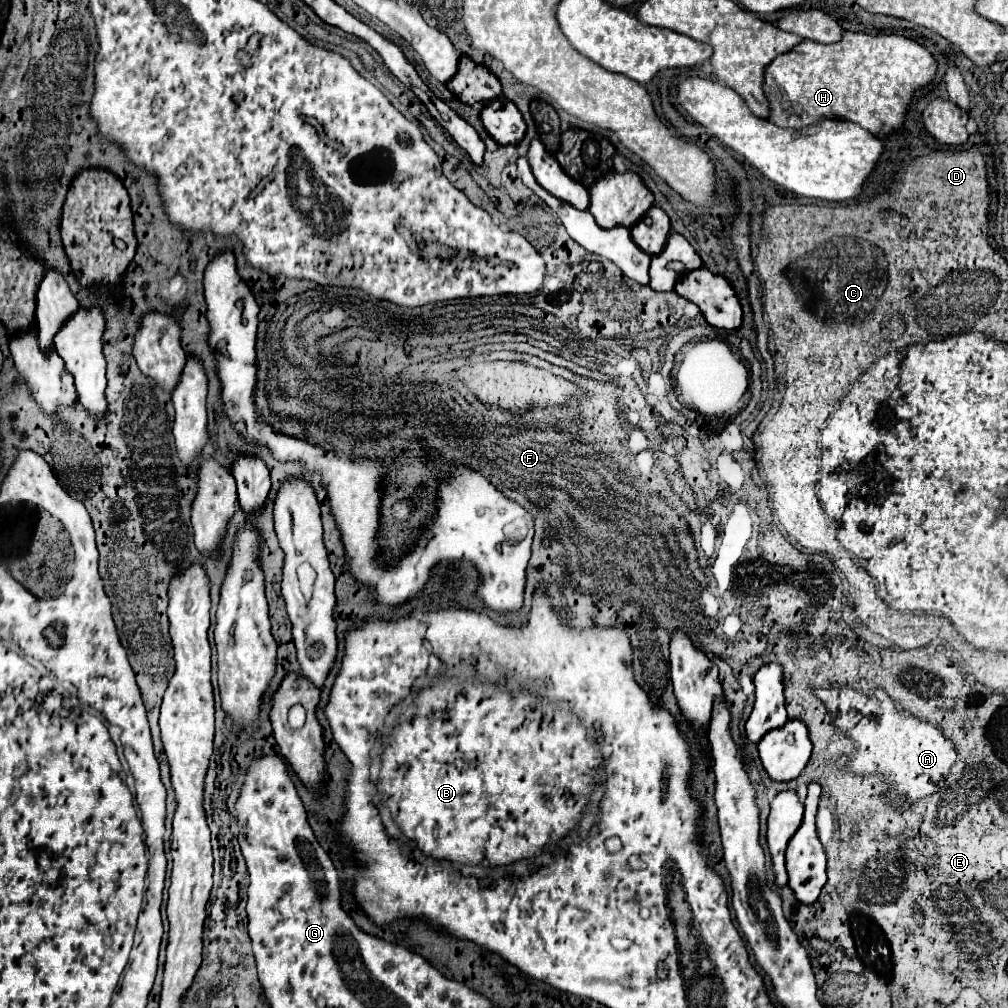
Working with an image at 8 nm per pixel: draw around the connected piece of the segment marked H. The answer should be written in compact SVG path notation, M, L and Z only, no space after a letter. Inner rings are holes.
M844 32L842 40L838 44L832 44L832 46L822 46L820 42L802 42L798 44L792 52L788 54L782 54L778 56L766 70L766 78L764 78L764 92L770 100L770 122L776 124L776 126L790 126L790 128L806 128L810 124L816 124L818 120L850 120L858 126L862 126L864 130L868 130L870 134L874 136L890 136L890 134L900 134L904 132L904 120L906 120L906 112L908 112L908 106L912 102L912 98L916 96L916 92L920 88L926 88L932 80L934 80L934 74L936 74L936 60L934 56L924 48L920 46L918 42L910 40L910 38L902 38L902 36L896 36L896 34L878 34L878 36L870 36L870 34L862 34L862 32Z

